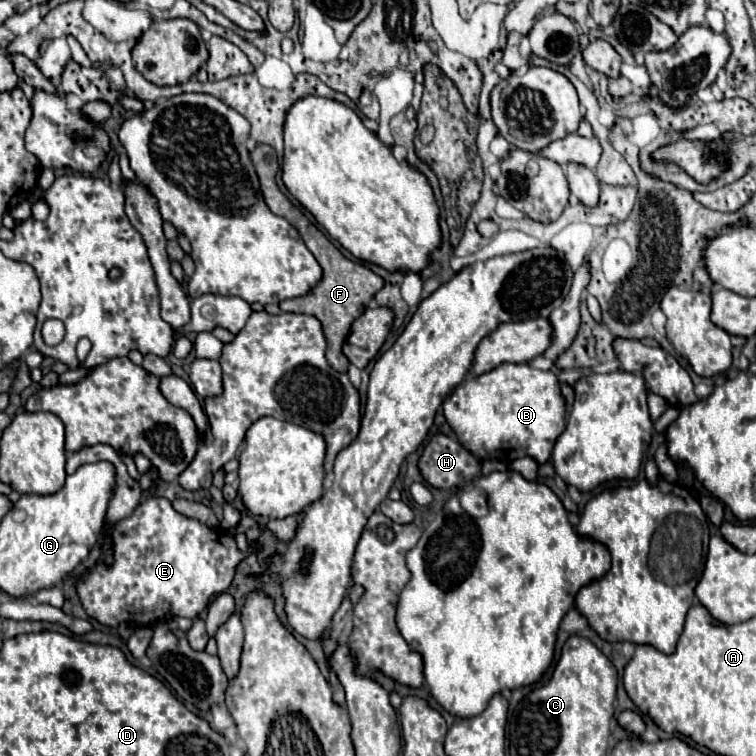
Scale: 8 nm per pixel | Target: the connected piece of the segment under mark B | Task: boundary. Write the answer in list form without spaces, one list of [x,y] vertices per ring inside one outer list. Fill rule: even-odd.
[[[503,363],[479,377],[467,375],[465,381],[459,387],[455,387],[453,393],[443,401],[443,413],[449,427],[461,441],[461,445],[477,461],[497,459],[503,463],[511,463],[519,457],[533,457],[535,463],[539,465],[549,461],[557,437],[565,431],[565,415],[567,415],[565,399],[561,395],[557,375],[553,371],[535,369],[527,363],[519,363],[519,365]]]

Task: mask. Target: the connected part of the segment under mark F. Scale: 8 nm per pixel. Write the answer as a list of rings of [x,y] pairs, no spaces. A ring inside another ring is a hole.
[[[257,145],[255,151],[251,153],[251,159],[253,159],[253,165],[257,169],[257,175],[259,175],[259,181],[261,181],[261,191],[263,191],[263,197],[265,197],[265,203],[269,205],[269,209],[275,213],[275,215],[281,215],[285,217],[297,231],[299,235],[303,237],[307,249],[315,255],[315,259],[319,261],[319,265],[323,267],[323,279],[321,283],[317,283],[309,295],[303,295],[303,297],[297,297],[297,299],[287,299],[287,301],[281,301],[279,307],[283,311],[289,311],[289,313],[307,313],[307,315],[313,315],[321,321],[323,325],[323,333],[325,333],[325,339],[327,339],[327,361],[329,365],[339,371],[339,373],[345,373],[347,367],[349,367],[349,361],[347,357],[343,355],[341,351],[341,345],[345,341],[345,337],[349,335],[349,329],[351,329],[351,323],[365,311],[367,303],[373,299],[373,295],[381,289],[383,285],[383,279],[379,275],[375,275],[371,269],[367,269],[365,265],[361,263],[355,263],[347,257],[343,257],[343,253],[317,229],[309,223],[309,219],[279,191],[277,183],[275,183],[275,175],[277,175],[277,169],[279,169],[279,163],[277,163],[277,153],[273,147],[269,145]]]

